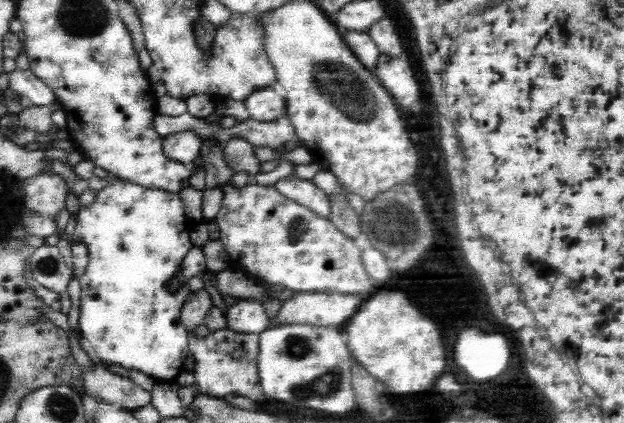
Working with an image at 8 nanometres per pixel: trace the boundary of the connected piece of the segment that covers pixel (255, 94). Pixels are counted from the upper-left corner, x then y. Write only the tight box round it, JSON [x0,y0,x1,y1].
[243,87,286,121]

